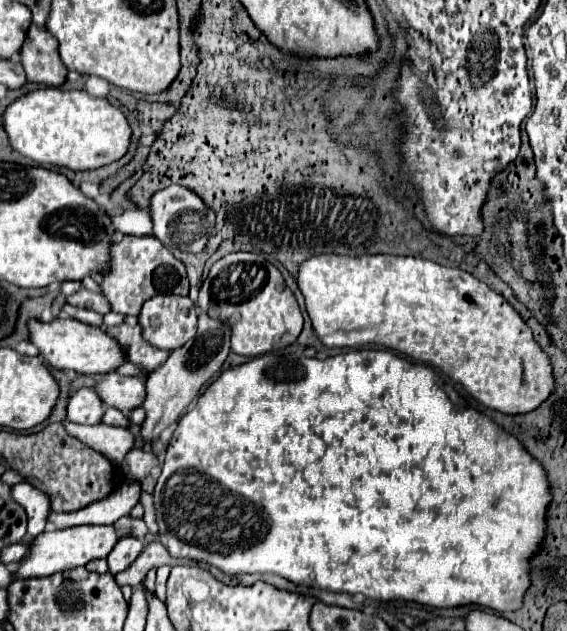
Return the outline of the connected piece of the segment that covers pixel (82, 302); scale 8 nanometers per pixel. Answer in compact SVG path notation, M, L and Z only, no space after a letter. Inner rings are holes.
M78 288L76 294L72 294L72 296L66 298L66 302L72 304L72 306L78 306L78 308L94 310L94 312L98 312L98 314L106 314L106 312L110 312L110 304L108 304L108 300L106 300L102 294L98 294L98 292L90 292L90 290L86 290L86 288Z

